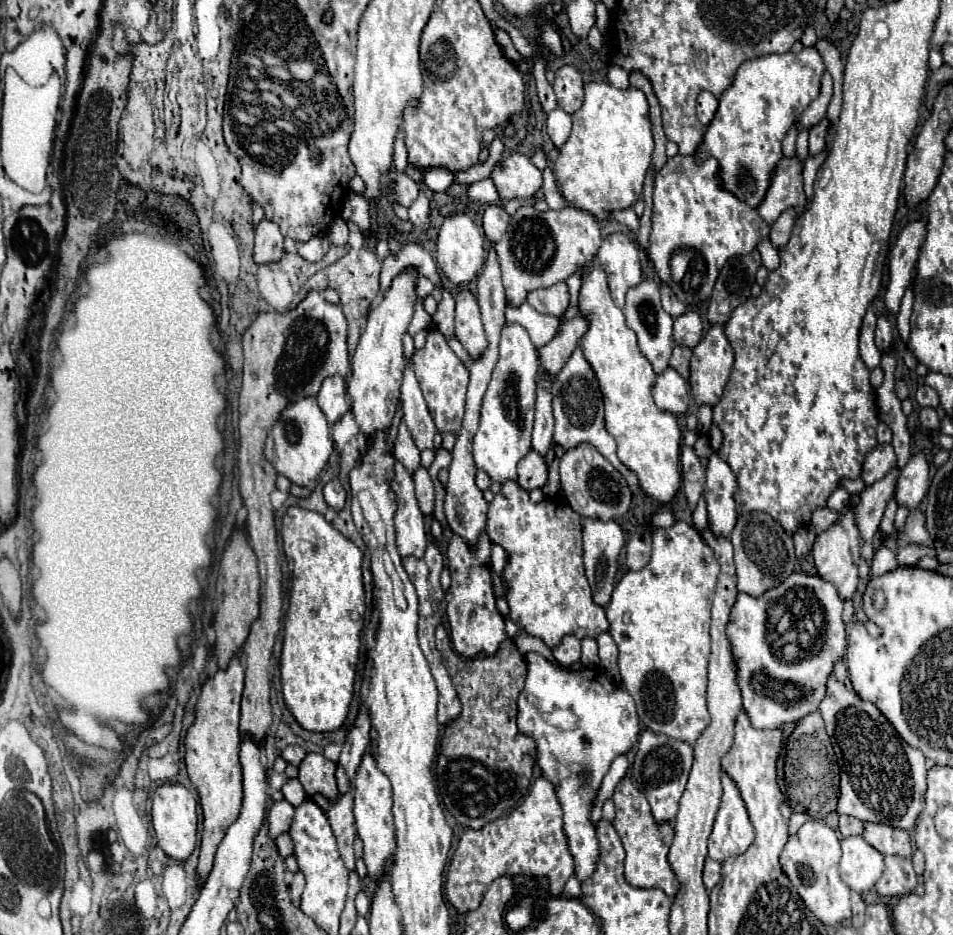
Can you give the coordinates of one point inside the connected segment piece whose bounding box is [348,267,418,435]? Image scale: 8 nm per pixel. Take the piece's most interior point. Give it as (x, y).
(378, 364)

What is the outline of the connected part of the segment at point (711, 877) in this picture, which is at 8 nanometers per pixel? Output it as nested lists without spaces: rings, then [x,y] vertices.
[[[706,859],[704,865],[704,887],[710,891],[720,881],[720,863],[714,859]]]

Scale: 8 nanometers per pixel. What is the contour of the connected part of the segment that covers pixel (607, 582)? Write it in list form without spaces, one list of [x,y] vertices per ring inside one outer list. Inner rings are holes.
[[[584,519],[582,537],[584,537],[584,569],[586,569],[586,579],[590,583],[590,589],[592,589],[592,599],[596,605],[606,607],[610,603],[610,593],[616,581],[616,569],[618,569],[616,559],[624,545],[624,531],[616,521]]]

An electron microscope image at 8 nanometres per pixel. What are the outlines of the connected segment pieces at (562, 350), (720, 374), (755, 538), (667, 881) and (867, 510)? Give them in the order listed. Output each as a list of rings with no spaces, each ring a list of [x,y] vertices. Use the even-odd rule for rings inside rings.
[[[576,315],[570,321],[560,323],[556,337],[548,345],[538,349],[540,367],[546,369],[546,373],[550,373],[554,377],[564,367],[564,363],[568,361],[570,353],[574,351],[574,347],[578,345],[578,341],[586,333],[586,329],[588,329],[586,319],[580,315]]]
[[[712,325],[694,347],[690,361],[690,387],[696,405],[714,407],[720,401],[732,365],[734,351],[724,335],[724,327]]]
[[[754,511],[754,513],[740,515],[738,523],[730,535],[730,541],[734,545],[738,591],[758,597],[764,591],[780,585],[784,581],[784,577],[788,577],[794,569],[796,555],[794,555],[792,537],[768,513]]]
[[[624,777],[616,791],[614,791],[614,807],[616,807],[616,819],[614,819],[614,829],[618,831],[624,851],[626,851],[626,861],[624,861],[624,877],[630,885],[636,887],[660,887],[668,897],[674,897],[678,891],[678,881],[674,871],[668,865],[668,849],[672,845],[672,825],[670,823],[662,823],[658,825],[650,813],[650,805],[646,801],[646,797],[632,785],[632,781],[628,777]]]
[[[894,467],[884,479],[876,481],[874,485],[870,485],[862,491],[860,503],[856,507],[856,523],[858,523],[862,541],[874,539],[880,519],[884,515],[884,507],[894,495],[894,485],[896,485],[898,475],[900,475],[900,471]]]

